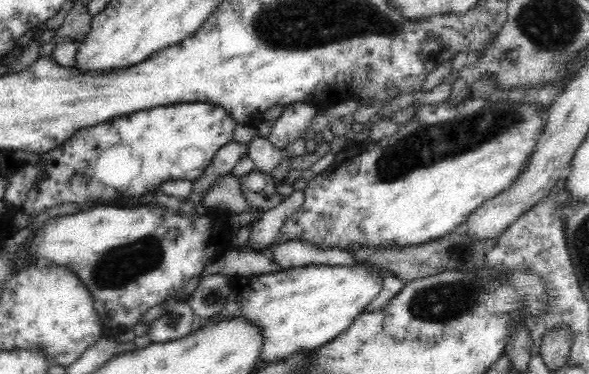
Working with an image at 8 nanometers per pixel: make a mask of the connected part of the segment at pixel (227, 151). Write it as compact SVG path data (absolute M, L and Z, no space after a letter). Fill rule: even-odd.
M232 139L228 144L220 146L216 152L210 164L206 167L206 170L193 181L193 189L190 195L190 200L193 204L200 201L202 198L202 192L212 184L217 178L228 175L232 168L238 164L238 161L244 156L248 156L249 144L251 140L241 143Z

